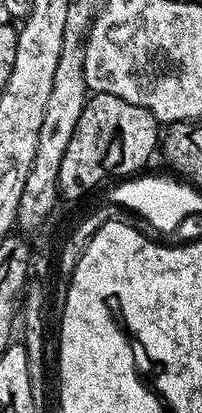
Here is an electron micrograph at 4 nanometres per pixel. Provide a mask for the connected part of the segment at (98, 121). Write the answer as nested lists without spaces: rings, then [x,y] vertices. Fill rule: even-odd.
[[[113,93],[92,94],[81,113],[81,121],[77,121],[77,129],[73,129],[69,149],[61,157],[60,196],[64,200],[79,199],[110,175],[131,177],[142,172],[160,143],[161,124],[152,111]]]

